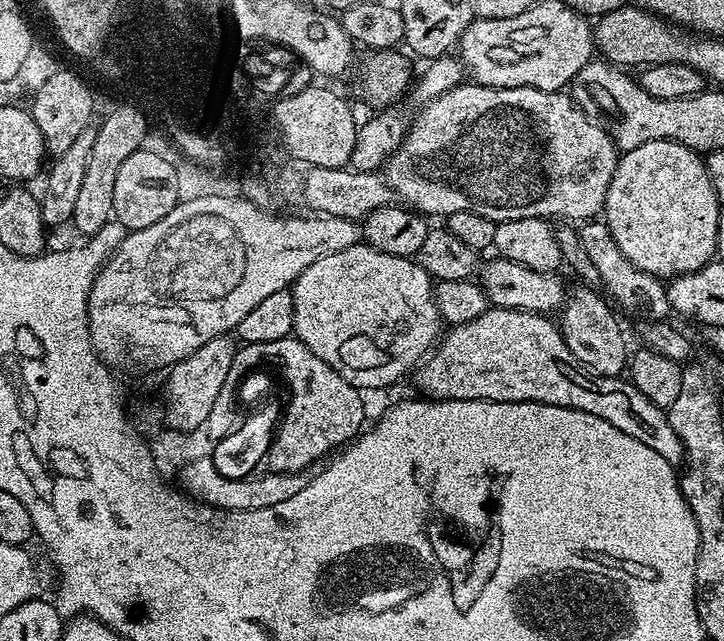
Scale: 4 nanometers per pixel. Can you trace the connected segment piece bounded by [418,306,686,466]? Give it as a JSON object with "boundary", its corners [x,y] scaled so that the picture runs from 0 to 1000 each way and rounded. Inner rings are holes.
{"boundary":[[[675,477],[655,502],[631,505],[617,513],[616,523],[604,535],[599,548],[579,569],[580,605],[587,619],[599,624],[681,624],[682,627],[740,627],[778,637],[797,637],[809,646],[837,652],[843,665],[854,665],[859,677],[881,683],[898,696],[903,708],[914,708],[930,727],[946,722],[945,697],[925,665],[921,641],[892,621],[872,596],[856,587],[827,587],[818,580],[782,540],[772,510],[762,505],[756,491],[743,487],[722,487]]]}

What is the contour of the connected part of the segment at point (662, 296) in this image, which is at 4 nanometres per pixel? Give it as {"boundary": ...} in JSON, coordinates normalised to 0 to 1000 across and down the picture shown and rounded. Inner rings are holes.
{"boundary":[[[819,340],[802,348],[798,360],[811,401],[820,409],[820,417],[826,421],[833,454],[852,476],[856,473],[873,493],[885,493],[885,501],[890,502],[916,501],[924,491],[919,438],[910,431],[892,427],[892,421],[881,421],[881,415],[876,415],[876,409],[870,409],[870,402],[865,402],[865,396],[854,390],[854,378],[848,378],[848,365],[843,365],[843,353],[834,348],[833,342]]]}

